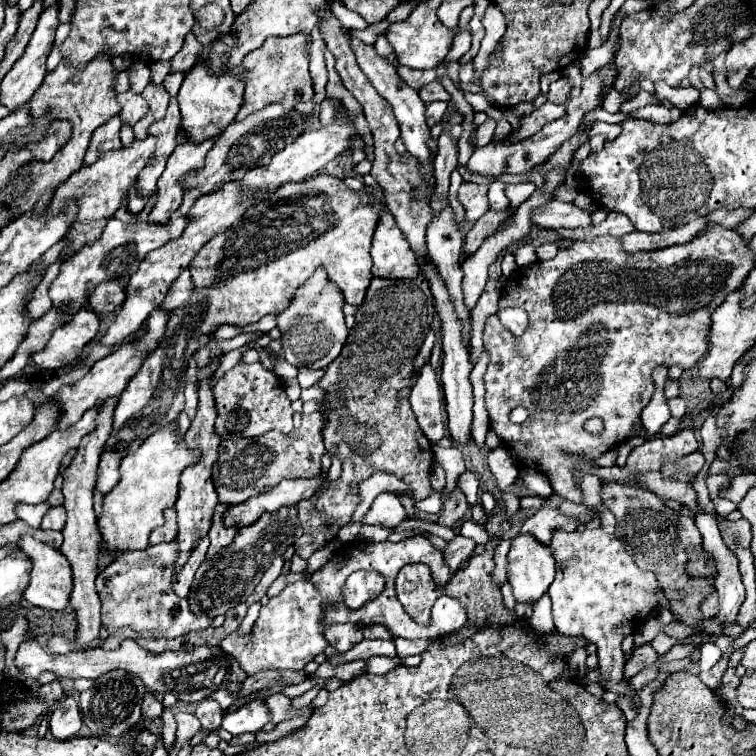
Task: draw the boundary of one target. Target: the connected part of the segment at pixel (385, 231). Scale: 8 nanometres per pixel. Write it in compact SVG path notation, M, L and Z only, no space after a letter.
M383 212L381 220L377 224L373 246L371 246L371 258L373 258L373 276L375 278L417 278L419 274L419 262L415 254L411 254L407 240L403 238L399 226L395 224L395 218L391 212Z

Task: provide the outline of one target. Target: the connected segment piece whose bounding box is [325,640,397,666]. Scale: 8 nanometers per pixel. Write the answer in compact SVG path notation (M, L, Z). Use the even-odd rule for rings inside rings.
M361 640L359 644L355 644L351 650L347 650L345 654L335 654L331 658L327 658L327 664L345 664L345 662L353 662L353 660L367 660L371 656L395 656L395 644L393 640Z

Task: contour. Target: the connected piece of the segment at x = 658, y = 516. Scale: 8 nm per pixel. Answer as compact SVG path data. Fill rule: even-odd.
M601 482L599 496L601 502L615 514L615 536L625 544L635 564L657 576L657 582L663 588L665 598L669 600L669 610L675 620L687 626L695 626L699 620L707 620L717 614L717 590L713 586L713 578L695 578L687 574L687 548L693 546L697 552L703 552L703 536L695 526L695 518L671 510L661 498L639 490L637 486ZM699 596L705 598L699 602Z

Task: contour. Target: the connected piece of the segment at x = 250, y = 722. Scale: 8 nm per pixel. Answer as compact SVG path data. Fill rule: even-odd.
M259 700L259 702L249 702L231 714L225 714L221 728L237 736L245 732L259 732L269 720L271 720L269 708L265 700Z

